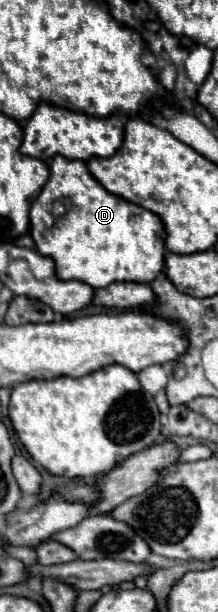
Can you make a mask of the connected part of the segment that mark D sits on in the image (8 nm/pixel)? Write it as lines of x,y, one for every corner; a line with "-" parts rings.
55,157
49,169
49,181
31,205
31,237
37,243
37,251
55,261
57,277
65,281
85,281
95,289
107,287
115,281
151,283
165,265
165,225
159,215
109,193
89,173
85,161

